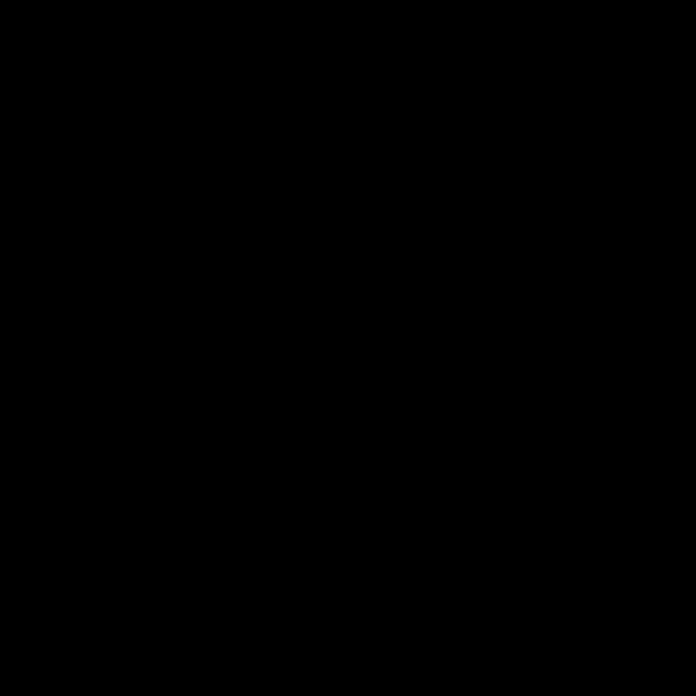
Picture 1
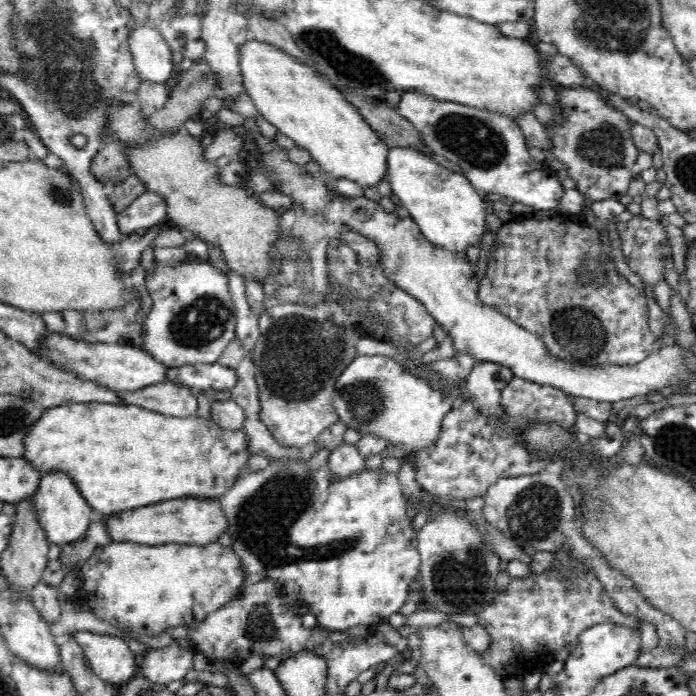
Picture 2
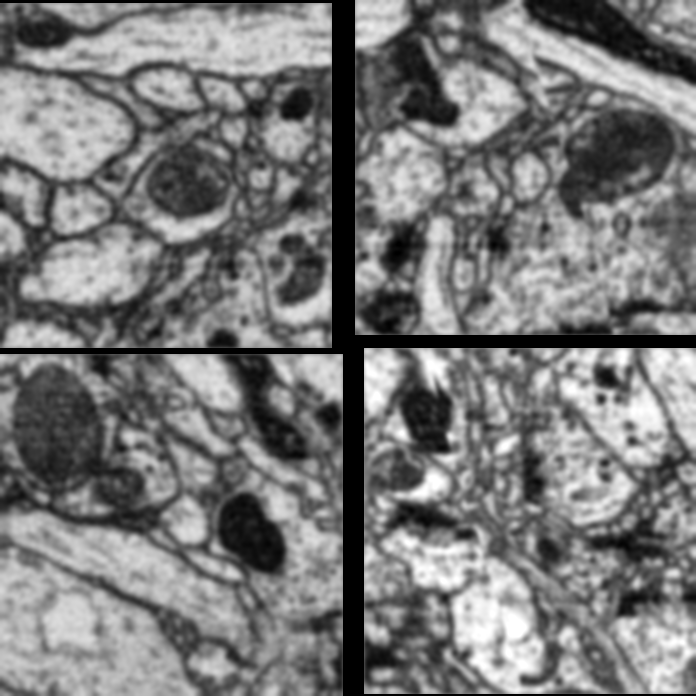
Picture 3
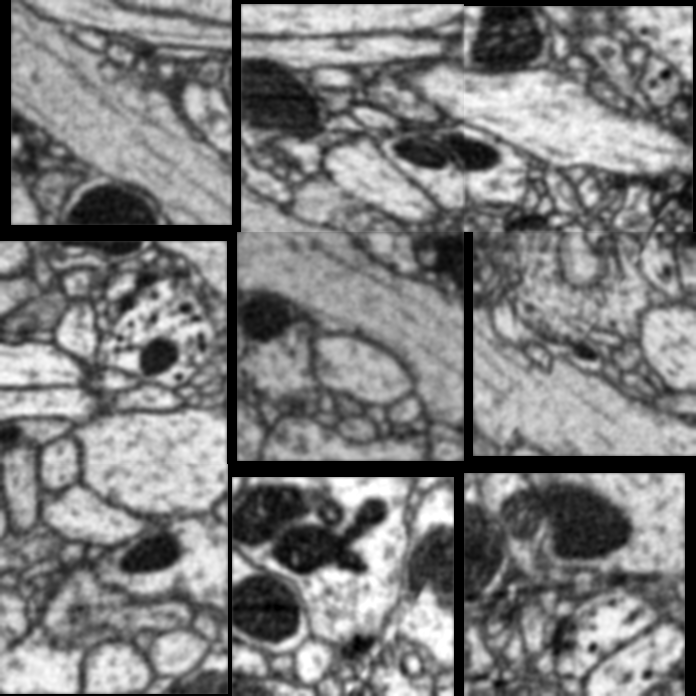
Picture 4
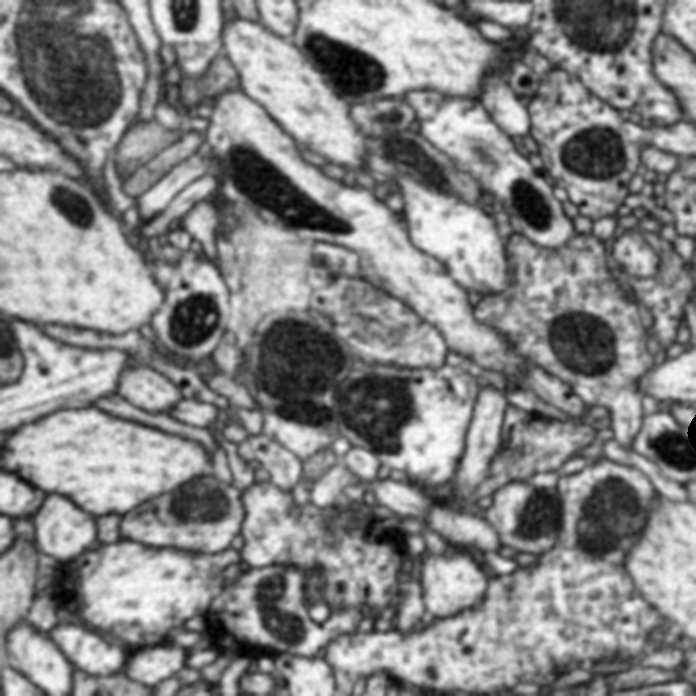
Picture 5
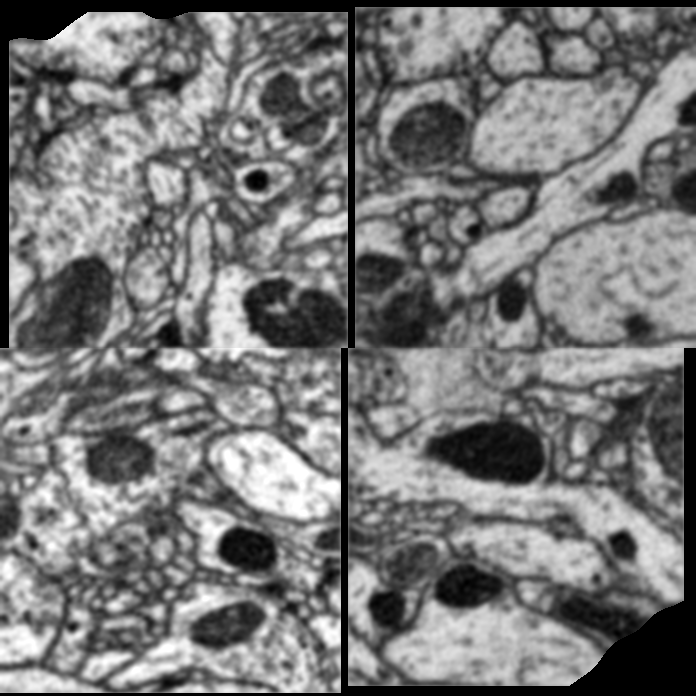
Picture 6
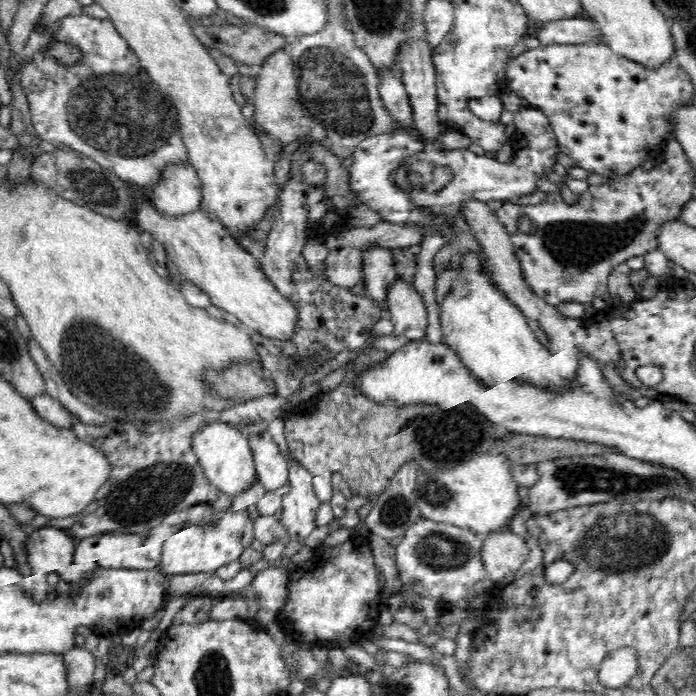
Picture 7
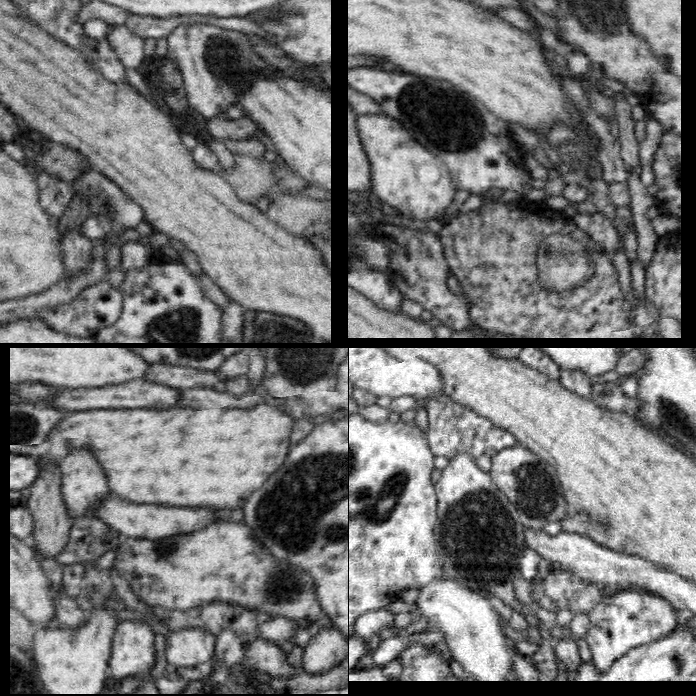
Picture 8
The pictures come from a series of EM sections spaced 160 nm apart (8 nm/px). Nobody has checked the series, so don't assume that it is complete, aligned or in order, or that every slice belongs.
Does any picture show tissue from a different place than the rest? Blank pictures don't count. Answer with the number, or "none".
none

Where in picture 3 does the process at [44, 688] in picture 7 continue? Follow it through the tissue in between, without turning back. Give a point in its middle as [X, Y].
[28, 342]

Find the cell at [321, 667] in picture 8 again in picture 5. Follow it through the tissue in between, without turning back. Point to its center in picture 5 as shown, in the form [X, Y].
[311, 683]

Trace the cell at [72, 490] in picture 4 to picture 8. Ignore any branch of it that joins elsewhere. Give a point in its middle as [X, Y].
[146, 522]

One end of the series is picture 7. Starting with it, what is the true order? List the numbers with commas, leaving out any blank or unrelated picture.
7, 3, 6, 5, 2, 8, 4

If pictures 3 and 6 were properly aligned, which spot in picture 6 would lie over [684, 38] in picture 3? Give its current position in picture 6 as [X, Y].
[1, 443]

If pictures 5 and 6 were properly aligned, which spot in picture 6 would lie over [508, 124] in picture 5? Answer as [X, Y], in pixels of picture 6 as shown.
[318, 620]

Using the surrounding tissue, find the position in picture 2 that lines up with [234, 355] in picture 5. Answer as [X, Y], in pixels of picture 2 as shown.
[242, 355]

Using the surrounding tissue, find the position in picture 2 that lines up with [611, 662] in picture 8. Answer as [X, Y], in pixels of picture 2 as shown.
[596, 676]

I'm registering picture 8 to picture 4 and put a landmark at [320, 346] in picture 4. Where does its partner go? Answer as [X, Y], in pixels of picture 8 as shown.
[336, 356]

